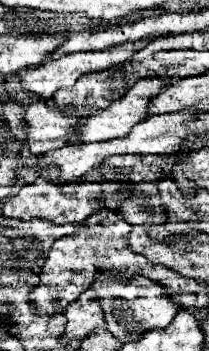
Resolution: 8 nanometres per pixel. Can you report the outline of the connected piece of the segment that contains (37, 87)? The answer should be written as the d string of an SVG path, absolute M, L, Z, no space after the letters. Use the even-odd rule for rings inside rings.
M144 37L140 41L134 41L134 43L122 43L122 45L114 45L110 49L104 49L104 51L86 51L86 53L70 53L70 55L64 55L64 57L58 57L58 59L48 59L46 63L34 67L34 69L28 69L24 75L22 75L22 85L26 91L32 91L36 95L40 95L44 101L50 101L54 91L56 89L62 89L62 87L74 87L74 83L80 79L80 75L86 75L86 73L98 73L98 71L106 71L110 67L116 67L124 61L128 61L136 51L144 49L154 37Z

